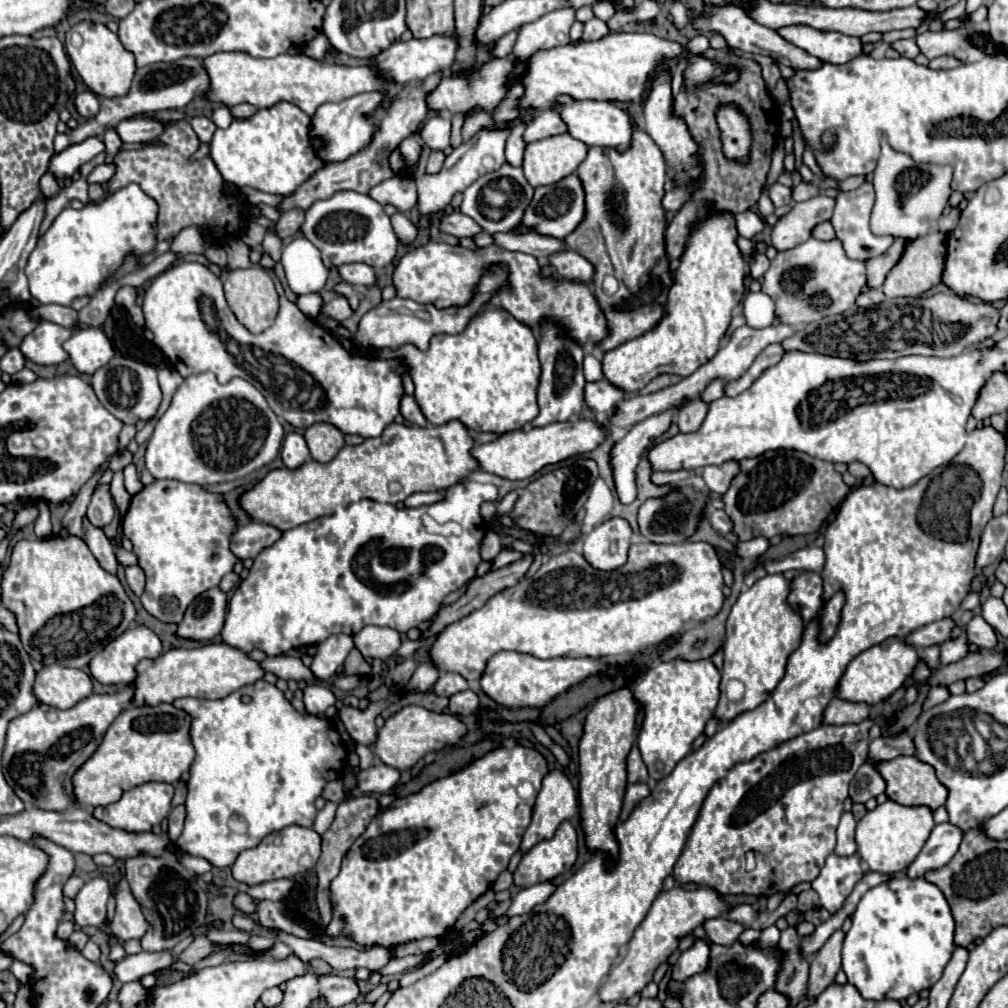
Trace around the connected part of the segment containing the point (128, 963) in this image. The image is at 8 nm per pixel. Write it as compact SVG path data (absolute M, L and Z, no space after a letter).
M140 952L136 956L128 956L126 960L116 962L114 968L114 976L120 982L132 982L132 980L140 980L142 976L160 970L160 968L170 968L174 964L174 956L170 952Z

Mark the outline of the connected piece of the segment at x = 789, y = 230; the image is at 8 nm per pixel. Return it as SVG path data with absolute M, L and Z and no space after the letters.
M824 194L810 198L806 202L796 202L794 206L776 208L774 214L782 218L776 222L772 230L772 246L778 252L784 252L802 244L804 240L810 238L810 232L816 224L830 220L832 208L834 200Z

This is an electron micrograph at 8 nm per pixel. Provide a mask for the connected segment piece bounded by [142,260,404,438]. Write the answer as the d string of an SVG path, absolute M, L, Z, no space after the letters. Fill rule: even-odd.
M184 260L180 264L172 264L168 270L158 274L148 286L142 304L146 328L154 334L154 344L168 356L168 360L180 372L182 378L202 372L216 374L218 382L222 384L230 382L232 378L244 378L264 394L274 414L278 418L284 418L294 428L308 428L312 424L326 422L334 424L342 434L358 434L362 438L380 436L382 430L390 422L394 422L394 418L400 412L400 398L404 394L400 374L404 372L404 368L392 360L358 358L356 354L344 350L342 344L336 340L334 332L326 330L316 320L304 316L300 308L286 298L278 280L276 286L280 294L280 314L268 330L264 330L262 334L252 334L236 320L236 316L228 308L222 290L222 280L216 274L212 274L204 264ZM204 296L212 300L216 314L214 326L208 326L200 312L200 300Z

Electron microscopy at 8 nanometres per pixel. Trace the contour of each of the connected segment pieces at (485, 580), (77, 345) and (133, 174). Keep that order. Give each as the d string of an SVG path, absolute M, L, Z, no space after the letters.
M524 554L520 560L500 568L500 570L494 570L494 572L488 572L484 574L482 578L476 578L466 594L462 598L458 598L454 604L442 608L436 616L434 616L434 624L428 632L424 632L424 636L432 636L432 634L440 634L448 624L452 622L458 622L460 618L468 616L470 612L482 608L486 604L488 598L492 598L494 594L498 594L500 590L504 588L510 588L510 586L516 586L522 576L528 572L530 564L534 562L534 554Z
M102 328L74 330L72 336L64 342L64 350L68 352L74 368L88 376L108 364L108 360L116 353Z
M160 120L164 124L164 132L146 142L140 150L118 152L112 160L116 166L114 176L104 184L106 192L112 194L128 184L138 184L156 204L158 204L158 218L156 218L156 240L174 240L180 230L188 226L202 228L212 244L224 246L228 240L238 238L240 234L240 218L244 218L246 200L238 192L226 192L224 180L212 164L210 156L192 160L192 154L198 150L200 140L194 134L192 126L186 120Z

